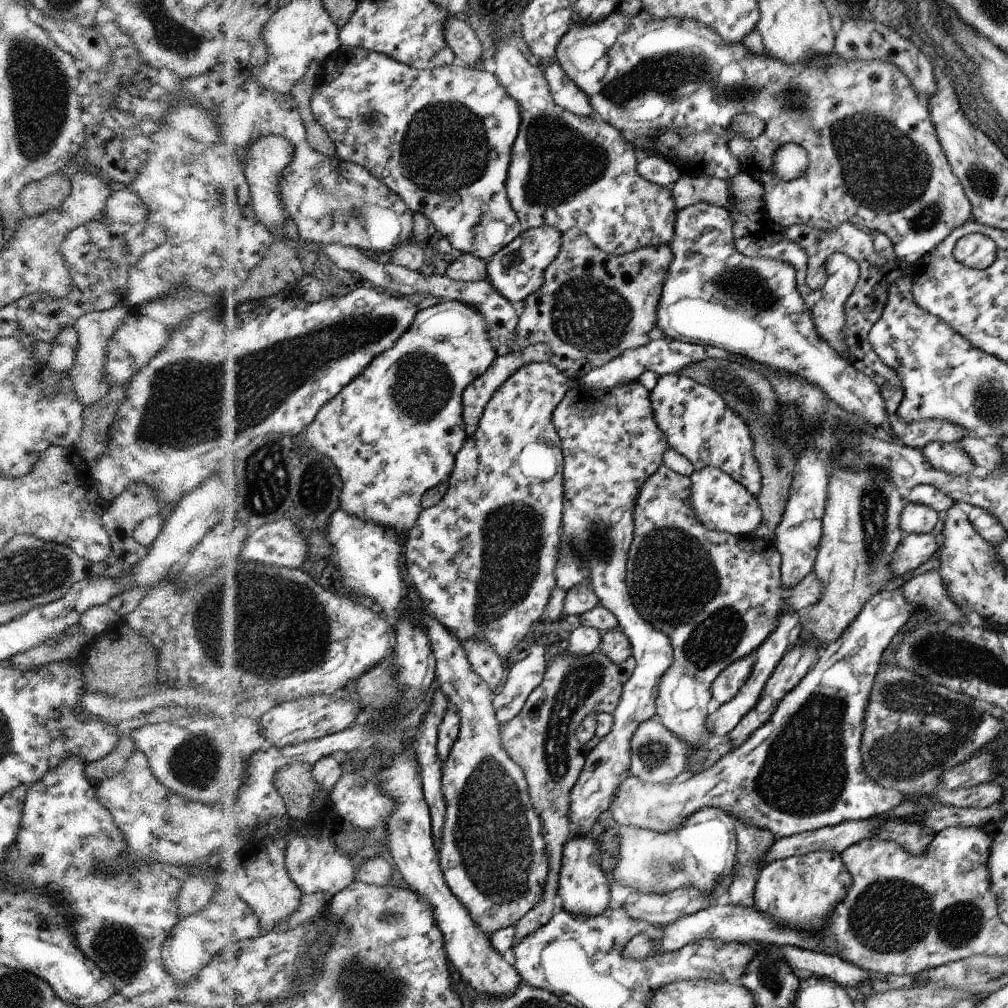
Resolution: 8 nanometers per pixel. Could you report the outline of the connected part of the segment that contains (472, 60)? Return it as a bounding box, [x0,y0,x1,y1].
[446,15,483,70]

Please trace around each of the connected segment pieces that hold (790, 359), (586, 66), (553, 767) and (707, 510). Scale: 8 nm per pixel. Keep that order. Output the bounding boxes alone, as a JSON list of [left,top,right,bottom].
[[657,202,887,427],[554,8,974,266],[499,643,636,946],[690,467,763,536]]

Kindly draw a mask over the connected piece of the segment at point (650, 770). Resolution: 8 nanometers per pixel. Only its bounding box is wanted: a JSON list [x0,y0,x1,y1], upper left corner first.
[631,717,692,784]

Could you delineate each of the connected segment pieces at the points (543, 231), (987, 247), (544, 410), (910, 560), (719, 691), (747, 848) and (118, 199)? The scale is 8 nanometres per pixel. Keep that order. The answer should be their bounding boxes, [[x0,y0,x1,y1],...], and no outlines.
[[488,227,563,306],[954,233,997,270],[406,362,580,657],[892,532,938,578],[711,655,754,705],[728,820,775,908],[103,186,148,225]]

